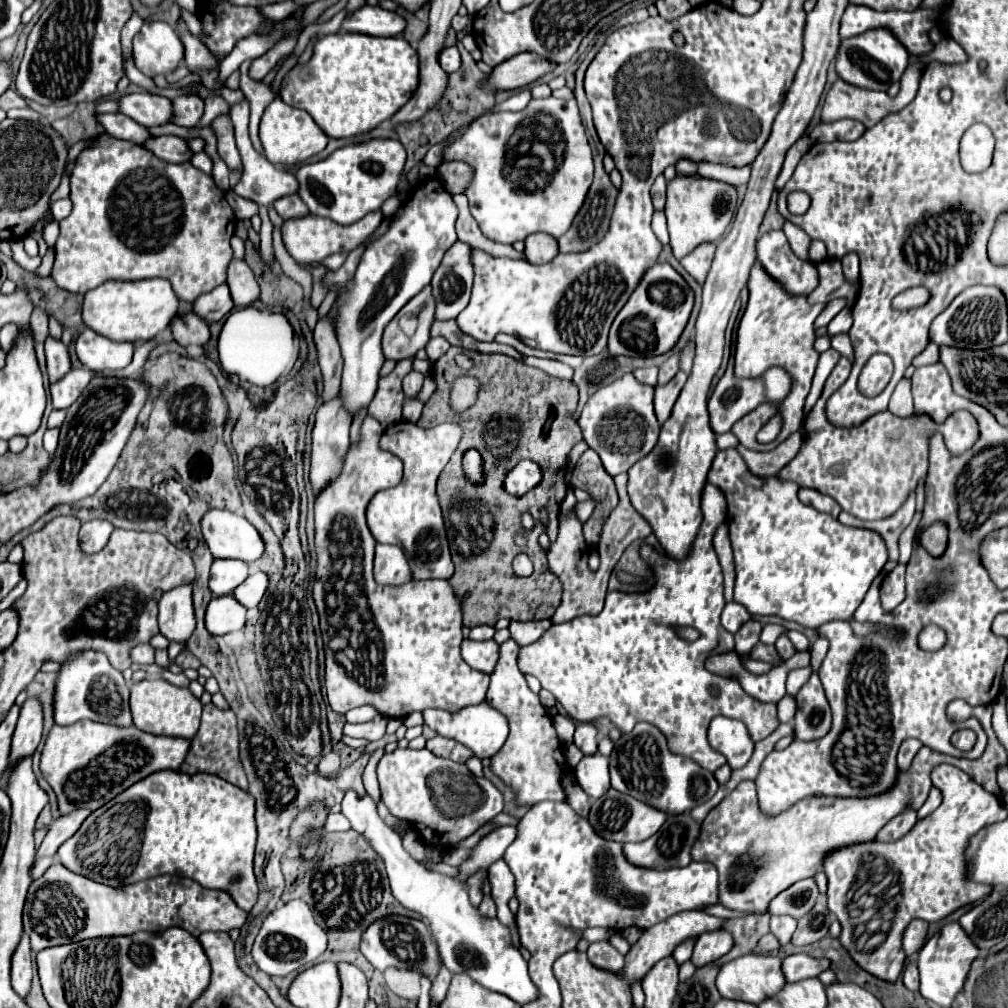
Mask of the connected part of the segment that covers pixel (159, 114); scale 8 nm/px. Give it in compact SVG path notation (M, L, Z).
M149 92L123 94L119 100L119 112L133 118L141 126L161 126L173 116L171 100Z

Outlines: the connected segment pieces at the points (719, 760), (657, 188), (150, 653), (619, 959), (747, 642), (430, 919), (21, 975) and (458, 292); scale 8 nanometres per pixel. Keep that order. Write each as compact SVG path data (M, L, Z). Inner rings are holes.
M707 484L701 508L703 524L685 560L677 562L643 544L641 556L653 566L657 576L651 592L609 592L601 614L579 616L551 626L537 642L523 646L519 668L523 674L535 676L571 718L591 722L607 716L625 734L637 722L649 722L665 734L671 752L687 756L715 772L727 763L725 756L715 752L707 742L707 728L715 716L741 720L753 742L767 738L779 726L779 720L777 706L747 696L735 678L715 676L703 666L711 654L733 650L733 634L719 622L725 606L723 574L713 550L713 534L719 522L727 520L727 500L717 486ZM683 626L695 628L701 634L699 640L683 640L677 634L677 628ZM711 688L717 688L719 694L711 694Z
M659 176L651 188L651 196L653 196L653 206L655 210L663 210L665 208L665 178Z
M139 644L131 650L131 658L133 662L145 666L145 664L153 664L155 662L155 650L151 648L151 644Z
M607 940L591 944L587 950L587 956L595 968L603 968L603 970L613 972L613 974L621 974L623 964L625 964L623 956Z
M749 620L741 626L741 630L735 634L735 652L743 654L747 650L751 650L751 646L755 646L759 642L759 634L761 634L763 626L755 620Z
M347 792L343 798L343 810L341 810L353 830L363 834L367 842L371 844L373 852L385 862L385 870L391 882L391 892L395 900L427 920L433 938L439 944L439 954L443 958L443 964L451 974L467 974L487 990L499 992L515 1000L517 1004L525 1004L535 1000L537 988L533 986L529 972L527 972L527 960L521 956L521 952L513 946L511 930L503 926L497 918L483 916L477 906L469 902L467 884L447 876L443 872L429 870L427 866L419 864L401 844L401 836L393 832L377 814L377 806L369 794L359 796L357 792Z
M23 934L19 946L15 948L15 954L11 956L11 984L21 998L25 998L31 988L31 974L33 974L31 946L29 946L29 936Z
M455 242L441 266L433 276L433 298L437 302L437 320L455 320L457 314L467 306L473 286L473 266L471 266L471 246L465 242Z

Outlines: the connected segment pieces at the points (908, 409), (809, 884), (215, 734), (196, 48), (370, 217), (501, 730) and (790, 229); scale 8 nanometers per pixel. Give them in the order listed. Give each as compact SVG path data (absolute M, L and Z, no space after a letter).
M901 380L891 396L889 402L889 412L893 412L895 416L911 416L913 414L913 398L911 398L911 382L909 380Z
M813 878L801 880L771 900L769 914L775 914L775 916L789 914L793 918L801 918L813 908L817 894L819 894L819 890L817 890L817 884Z
M213 704L203 706L203 718L201 718L201 728L193 736L187 758L183 760L183 766L177 768L179 772L185 774L197 774L197 772L207 772L215 774L219 778L225 778L227 782L247 790L247 776L245 770L239 762L239 736L237 736L237 722L235 714L231 710L219 710Z
M183 20L177 22L177 32L179 32L181 42L185 46L185 62L187 62L189 70L215 66L215 58L211 58L211 54L205 50L205 46L201 46L199 38L189 32L189 28L187 28L187 24Z
M371 212L365 218L361 218L355 224L349 226L341 226L329 218L321 218L321 216L303 216L303 218L289 218L287 222L283 222L281 226L281 234L283 234L283 244L287 248L287 252L295 258L295 262L321 262L323 258L327 258L329 254L335 252L351 252L353 248L357 248L369 234L373 234L377 230L377 226L381 224L381 212Z
M481 702L481 704L475 704L475 706L465 706L463 710L453 712L453 714L445 712L445 710L425 710L423 716L425 716L425 724L431 730L435 730L439 736L453 738L453 740L465 744L481 760L495 756L501 750L503 742L507 740L507 732L509 732L507 718L499 710L491 708L487 702Z
M785 222L783 232L785 232L785 236L787 236L787 240L789 240L791 248L793 248L793 252L795 252L799 258L805 258L805 260L807 260L807 246L809 246L807 234L805 234L799 226L795 226L795 224L791 224L791 222Z

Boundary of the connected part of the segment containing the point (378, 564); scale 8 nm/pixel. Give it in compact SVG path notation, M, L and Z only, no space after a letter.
M391 544L375 546L375 580L387 586L399 586L411 580L407 558L399 546Z

